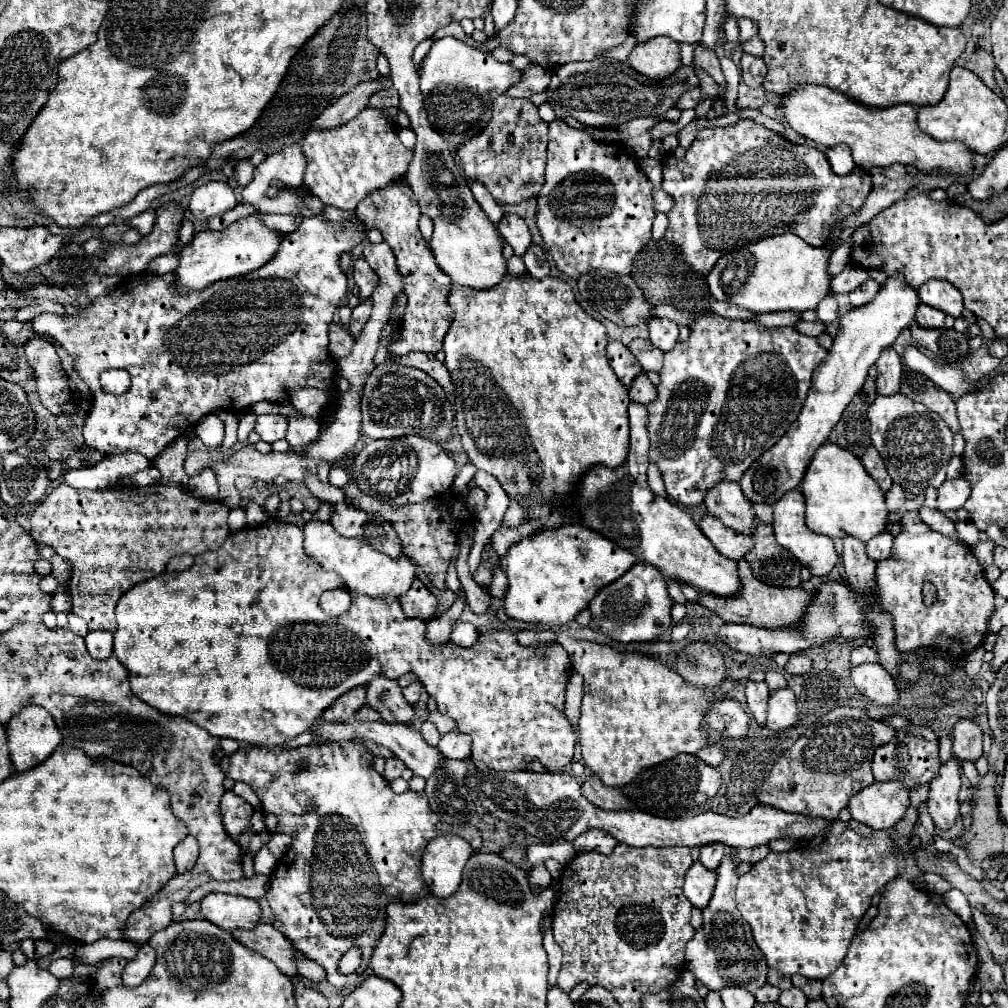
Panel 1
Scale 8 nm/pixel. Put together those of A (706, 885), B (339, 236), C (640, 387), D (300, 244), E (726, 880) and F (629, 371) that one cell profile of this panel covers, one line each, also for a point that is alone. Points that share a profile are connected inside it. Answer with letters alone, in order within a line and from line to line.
A
B D
C
E
F

